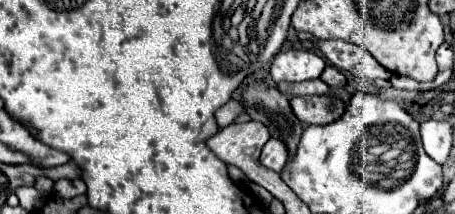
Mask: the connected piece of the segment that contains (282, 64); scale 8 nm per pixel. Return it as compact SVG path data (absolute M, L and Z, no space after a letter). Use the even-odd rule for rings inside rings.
M285 50L271 60L271 78L275 82L303 82L319 78L325 68L325 60L311 50Z

